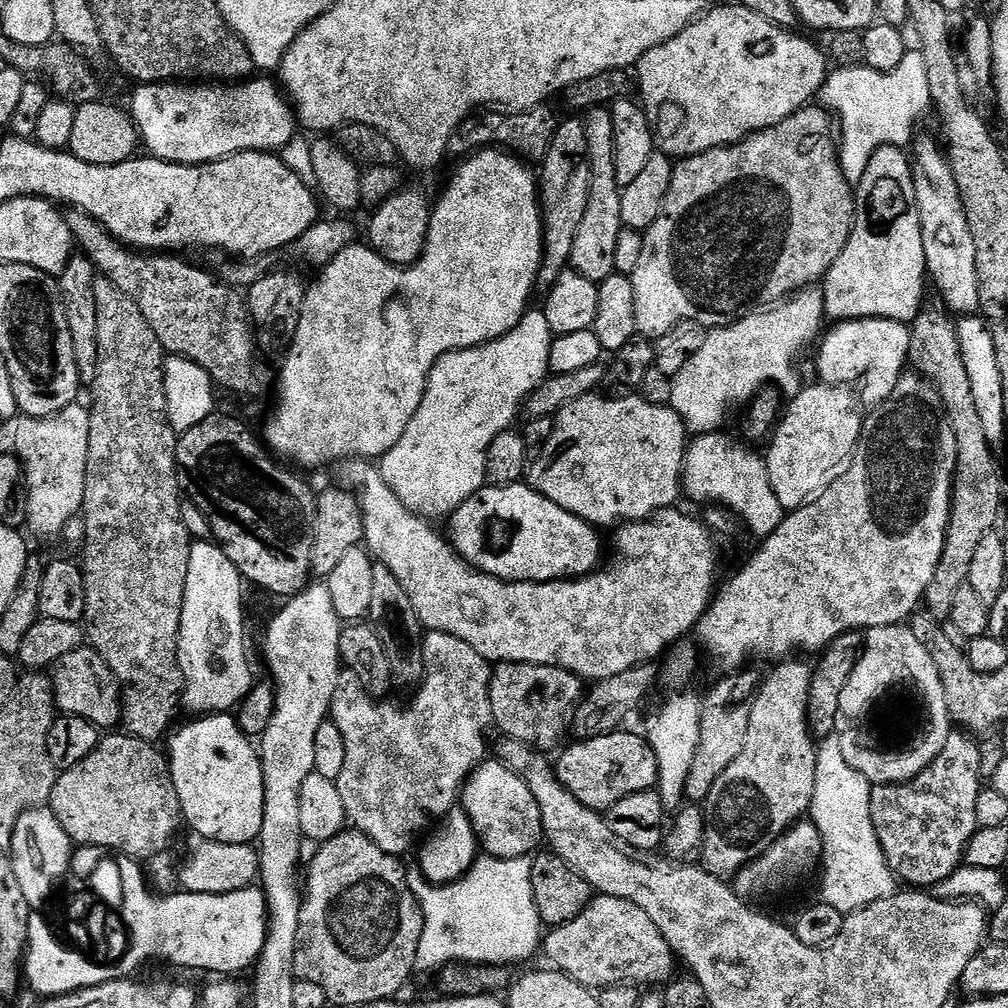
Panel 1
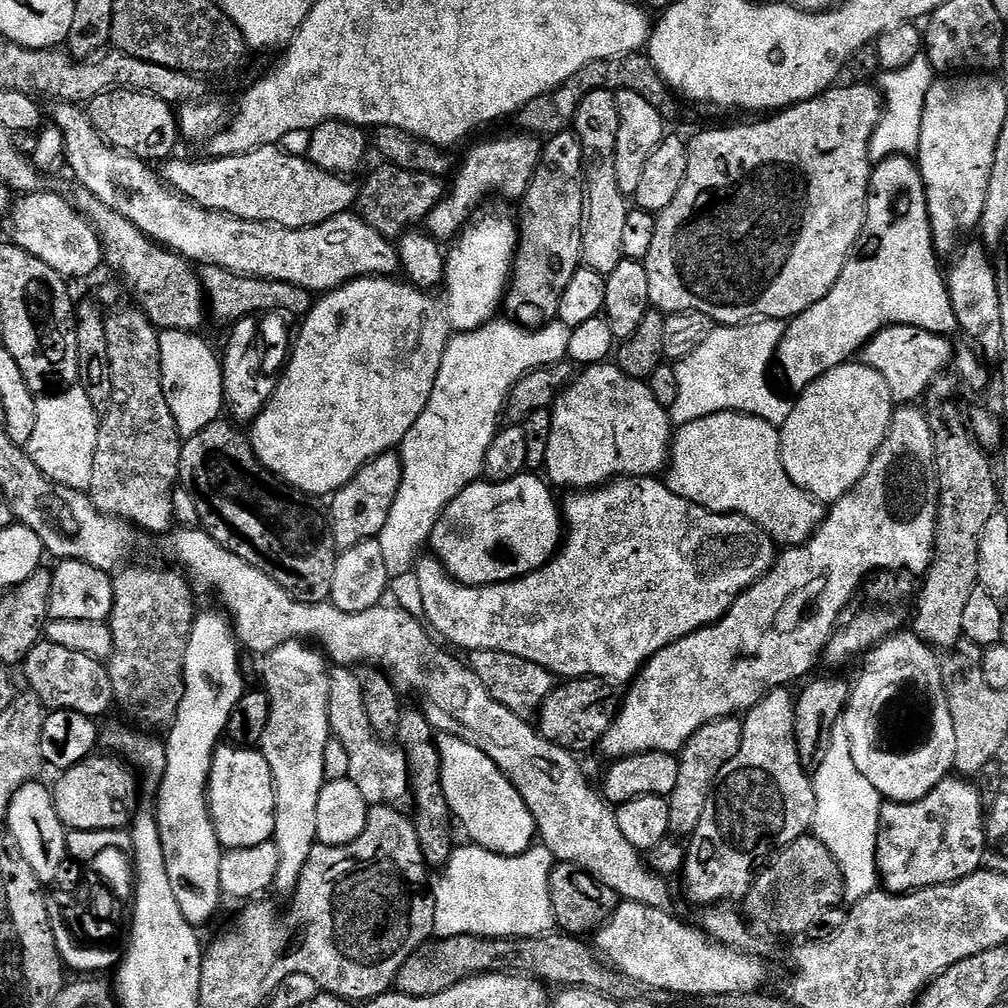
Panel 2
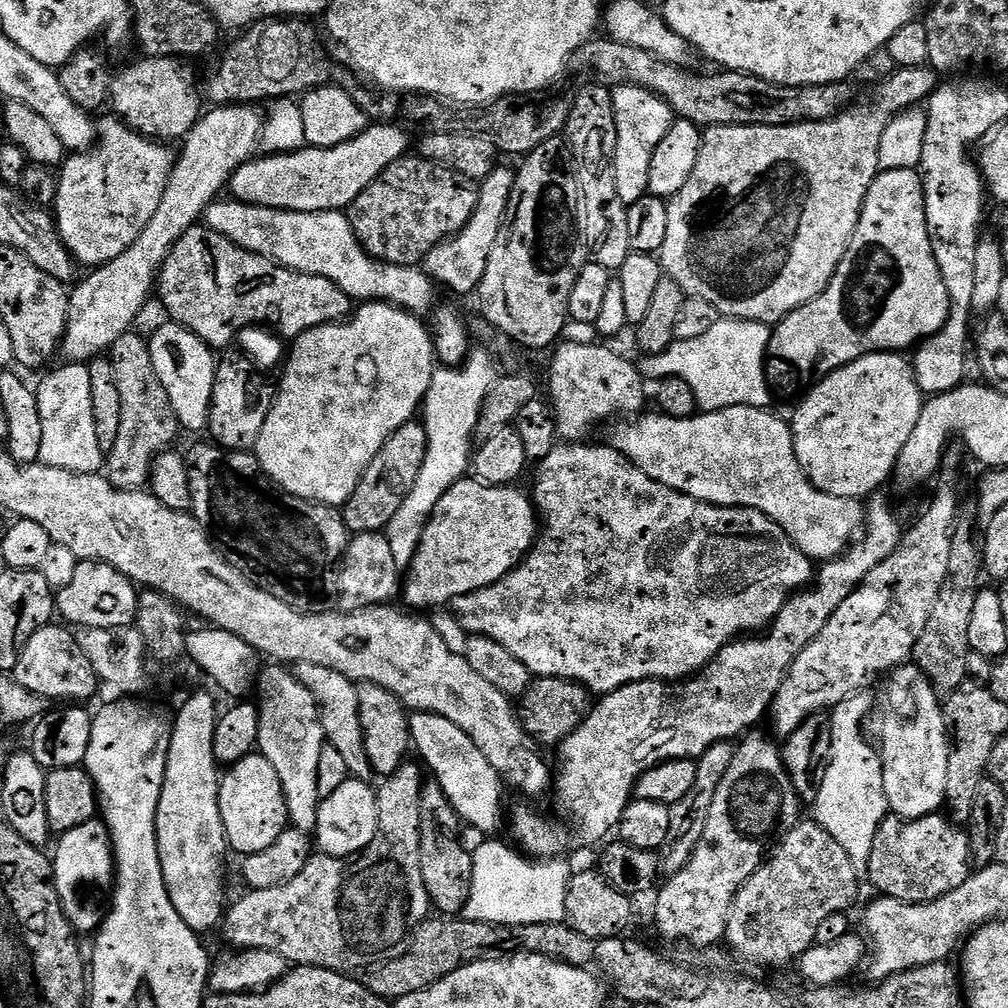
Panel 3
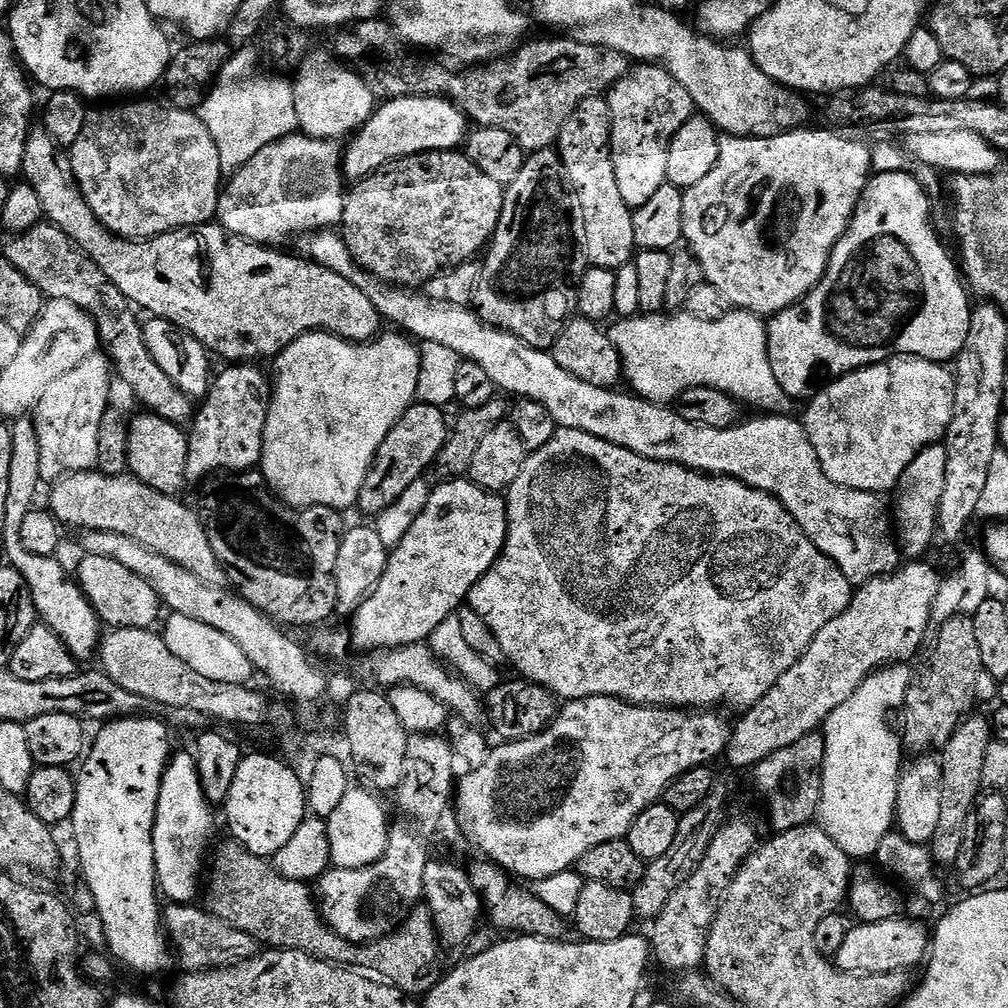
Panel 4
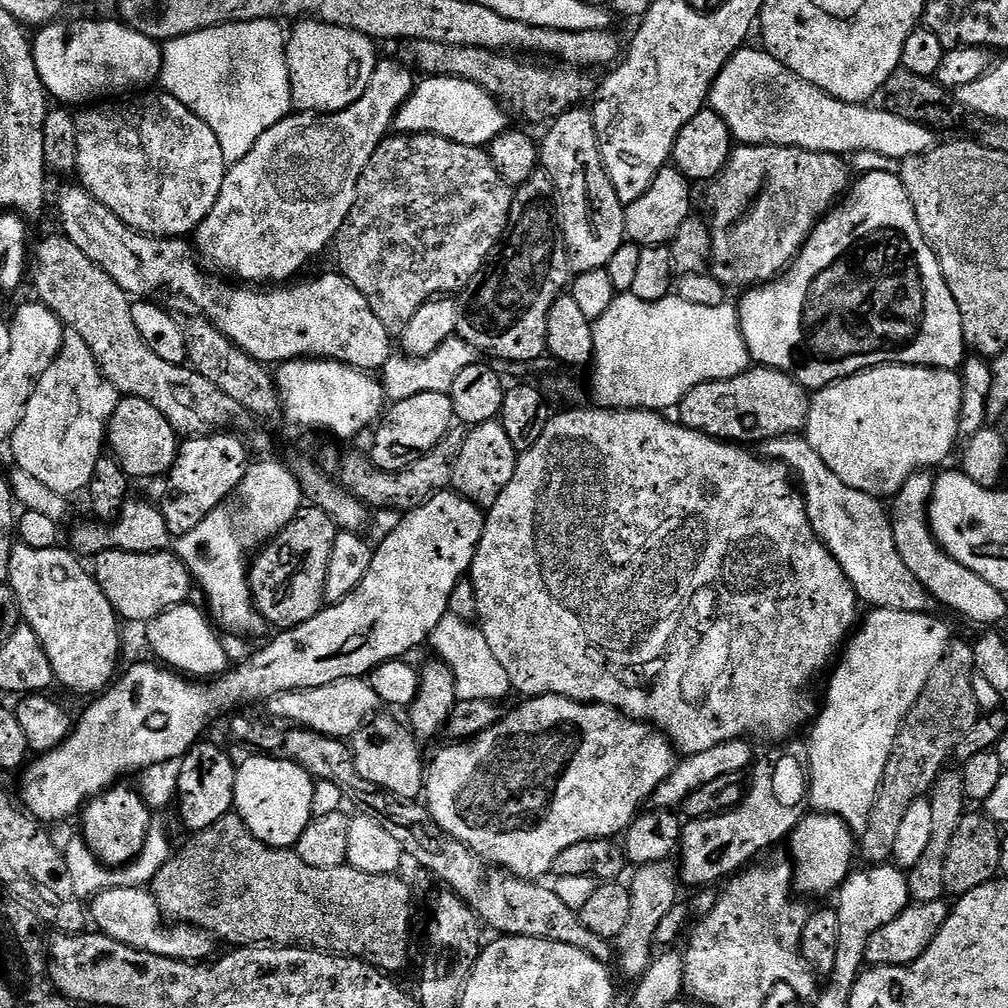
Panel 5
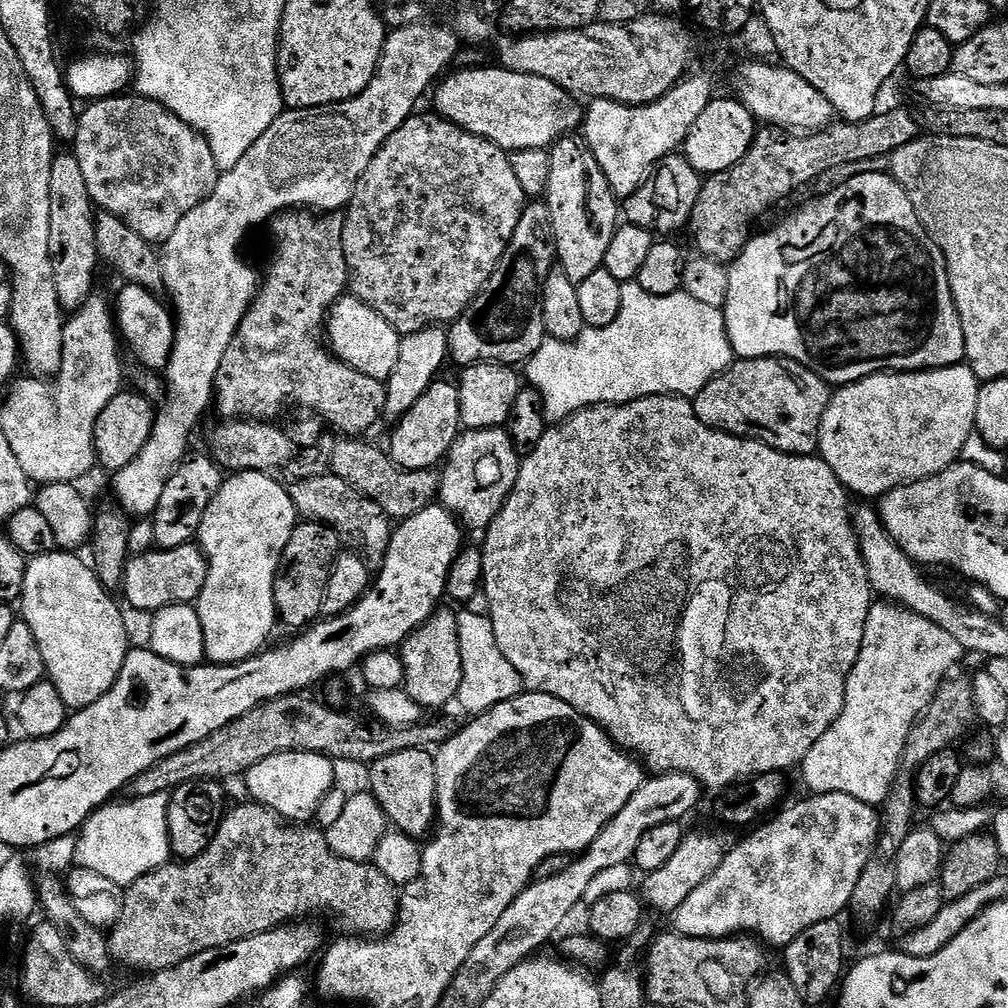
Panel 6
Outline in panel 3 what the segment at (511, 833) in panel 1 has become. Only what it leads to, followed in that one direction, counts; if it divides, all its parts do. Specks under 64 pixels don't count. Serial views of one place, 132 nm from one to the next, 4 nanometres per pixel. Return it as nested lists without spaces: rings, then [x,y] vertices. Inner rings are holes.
[[[412,712],[408,717],[408,724],[411,747],[421,756],[419,759],[423,767],[440,783],[461,821],[467,827],[469,824],[480,832],[488,832],[484,834],[496,834],[500,823],[503,820],[505,823],[506,820],[506,788],[494,766],[486,762],[486,754],[482,754],[482,750],[478,750],[478,746],[474,746],[474,742],[470,742],[470,738],[462,730],[458,730],[454,722],[450,722],[450,718],[442,718],[429,712]]]

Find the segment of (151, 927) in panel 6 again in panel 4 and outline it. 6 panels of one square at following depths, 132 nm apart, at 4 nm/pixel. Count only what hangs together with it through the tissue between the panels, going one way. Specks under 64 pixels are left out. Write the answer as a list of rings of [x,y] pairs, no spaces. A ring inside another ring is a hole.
[[[225,840],[216,857],[213,860],[211,857],[212,873],[208,872],[206,876],[208,893],[205,891],[202,896],[207,911],[222,918],[222,922],[230,922],[230,926],[254,937],[257,945],[269,949],[300,948],[306,954],[331,964],[367,970],[413,998],[423,997],[436,985],[442,975],[442,945],[427,904],[417,904],[403,924],[390,935],[369,944],[355,944],[342,938],[324,921],[317,897],[305,881],[291,880],[278,874],[265,857],[250,854],[250,850],[237,840]]]

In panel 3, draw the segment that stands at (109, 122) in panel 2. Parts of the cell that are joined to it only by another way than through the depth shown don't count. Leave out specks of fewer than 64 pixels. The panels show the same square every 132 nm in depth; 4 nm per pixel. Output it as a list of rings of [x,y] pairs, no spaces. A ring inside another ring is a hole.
[[[153,56],[140,58],[137,64],[122,69],[120,73],[117,71],[112,78],[111,111],[128,127],[153,142],[183,141],[202,115],[202,92],[198,80],[196,84],[196,72],[188,64],[191,63],[175,56]]]

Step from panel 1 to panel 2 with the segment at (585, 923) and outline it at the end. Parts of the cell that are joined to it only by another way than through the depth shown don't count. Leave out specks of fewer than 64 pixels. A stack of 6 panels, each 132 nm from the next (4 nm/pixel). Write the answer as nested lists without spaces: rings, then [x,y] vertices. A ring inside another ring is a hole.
[[[633,900],[617,903],[611,918],[596,929],[594,948],[609,968],[616,969],[633,984],[645,984],[676,996],[739,996],[763,989],[768,980],[767,962],[751,956],[748,950],[719,944],[707,932],[683,924],[668,910]]]

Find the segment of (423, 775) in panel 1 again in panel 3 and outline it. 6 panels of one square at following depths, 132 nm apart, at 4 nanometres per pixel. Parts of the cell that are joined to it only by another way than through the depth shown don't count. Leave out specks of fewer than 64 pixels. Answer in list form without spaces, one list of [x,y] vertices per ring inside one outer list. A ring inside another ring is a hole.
[[[297,664],[294,671],[302,686],[306,686],[314,694],[317,704],[320,705],[320,721],[327,747],[342,754],[344,770],[351,779],[371,781],[374,773],[370,758],[367,757],[362,722],[359,720],[357,685],[350,678],[346,678],[346,674],[330,670],[330,666]]]

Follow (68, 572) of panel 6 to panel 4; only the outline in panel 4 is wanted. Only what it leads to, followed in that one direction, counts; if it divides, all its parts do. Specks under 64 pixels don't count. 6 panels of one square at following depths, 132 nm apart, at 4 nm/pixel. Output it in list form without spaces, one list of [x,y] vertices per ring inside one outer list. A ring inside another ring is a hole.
[[[16,418],[10,427],[14,434],[14,454],[10,454],[10,490],[6,497],[6,542],[2,545],[2,552],[8,555],[7,563],[26,578],[30,594],[34,598],[36,615],[46,625],[52,628],[62,642],[75,656],[77,661],[84,662],[87,656],[97,655],[102,639],[102,621],[84,597],[79,583],[67,572],[56,556],[30,554],[29,548],[22,546],[24,539],[24,525],[22,518],[27,512],[33,511],[36,491],[42,487],[40,467],[42,466],[41,447],[38,446],[38,432],[36,421],[32,418]]]

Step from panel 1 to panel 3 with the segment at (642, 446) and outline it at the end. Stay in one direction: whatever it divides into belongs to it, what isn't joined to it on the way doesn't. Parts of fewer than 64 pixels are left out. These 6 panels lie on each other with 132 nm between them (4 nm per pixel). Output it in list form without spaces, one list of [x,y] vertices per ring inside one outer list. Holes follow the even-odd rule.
[[[564,342],[551,353],[553,356],[552,365],[548,368],[548,388],[552,391],[550,403],[556,417],[556,434],[561,441],[587,441],[591,437],[588,435],[592,427],[599,420],[631,417],[646,404],[645,377],[639,367],[635,363],[631,364],[626,357],[619,356],[614,349],[603,348],[602,344]]]

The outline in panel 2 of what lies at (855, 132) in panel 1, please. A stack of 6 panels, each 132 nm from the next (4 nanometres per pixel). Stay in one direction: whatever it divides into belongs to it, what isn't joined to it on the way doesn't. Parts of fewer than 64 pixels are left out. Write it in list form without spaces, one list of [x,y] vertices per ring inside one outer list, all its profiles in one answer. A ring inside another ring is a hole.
[[[920,55],[902,70],[884,72],[879,77],[878,87],[886,107],[880,117],[880,125],[874,130],[868,155],[873,161],[887,160],[889,156],[915,157],[920,150],[920,138],[926,132],[924,107],[928,104],[928,91],[932,88],[934,69],[927,55]]]

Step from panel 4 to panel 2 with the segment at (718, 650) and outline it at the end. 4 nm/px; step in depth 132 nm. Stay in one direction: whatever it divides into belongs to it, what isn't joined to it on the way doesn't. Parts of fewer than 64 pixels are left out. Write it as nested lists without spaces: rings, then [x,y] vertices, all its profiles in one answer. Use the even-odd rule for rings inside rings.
[[[626,476],[619,480],[610,480],[598,488],[572,490],[565,496],[568,497],[562,500],[562,520],[566,525],[566,535],[563,537],[562,547],[537,572],[520,576],[517,580],[507,580],[505,584],[486,584],[483,588],[458,590],[456,581],[435,559],[421,559],[417,563],[414,577],[416,576],[416,588],[420,591],[421,610],[419,611],[427,627],[437,637],[445,636],[449,640],[447,641],[449,645],[457,644],[460,648],[468,648],[469,653],[478,650],[502,650],[506,654],[518,654],[518,658],[526,658],[548,669],[556,678],[599,678],[609,682],[621,682],[620,680],[628,682],[639,673],[650,658],[654,658],[654,654],[658,654],[658,650],[694,634],[699,628],[705,628],[722,619],[738,596],[741,596],[751,584],[768,575],[778,555],[776,541],[770,539],[754,522],[750,522],[744,516],[706,510],[674,494],[674,490],[670,490],[667,483],[660,478]]]

